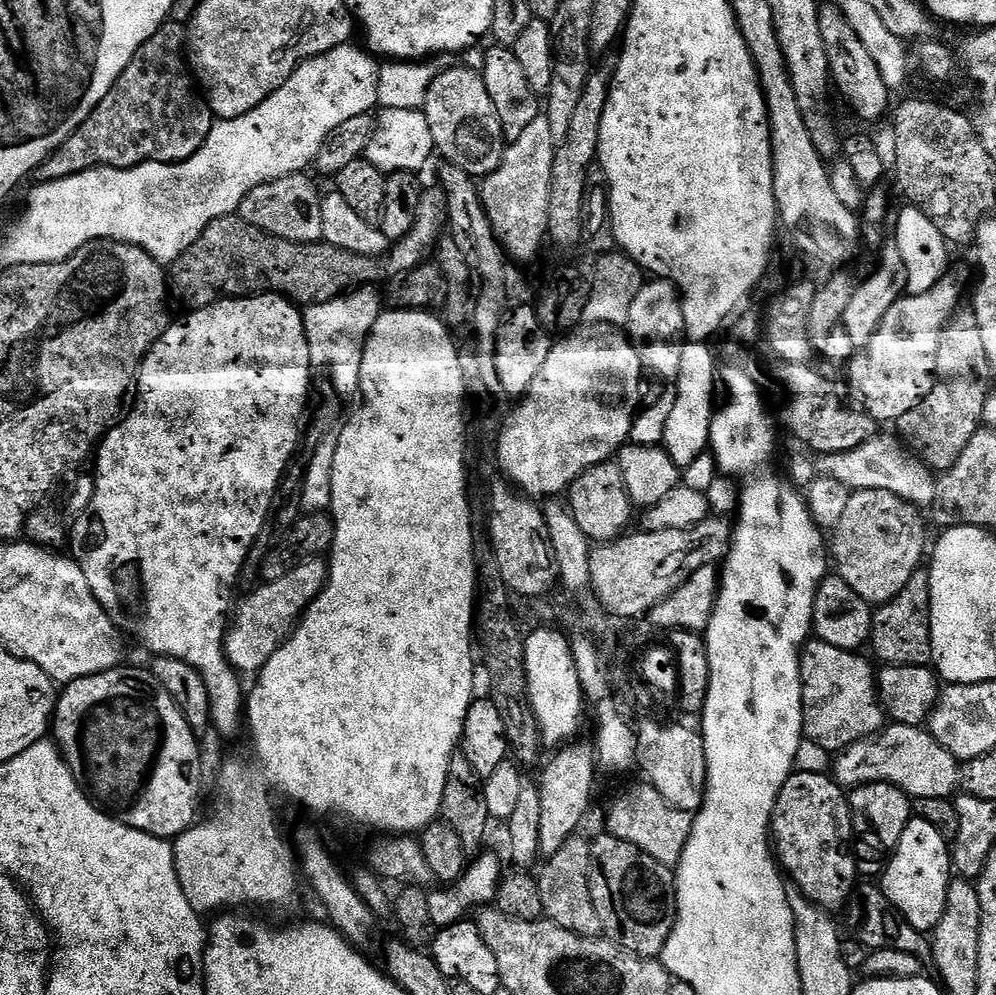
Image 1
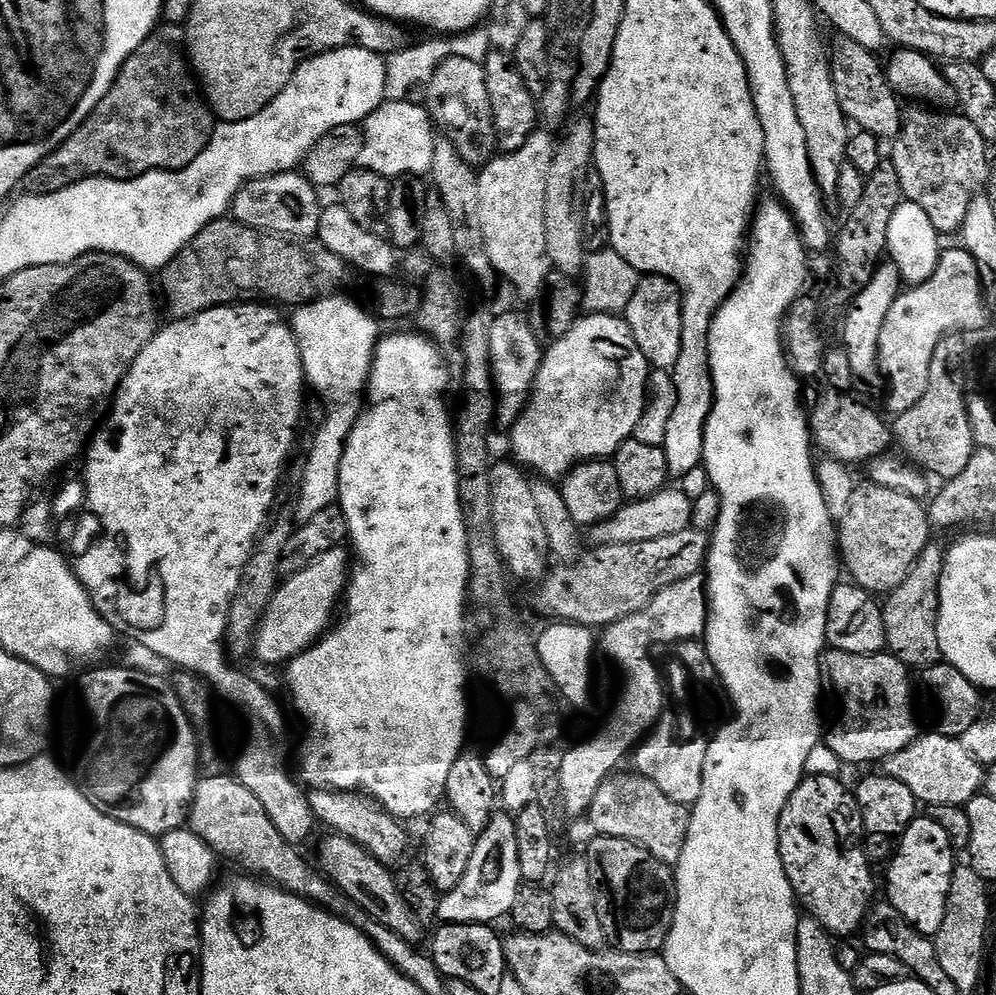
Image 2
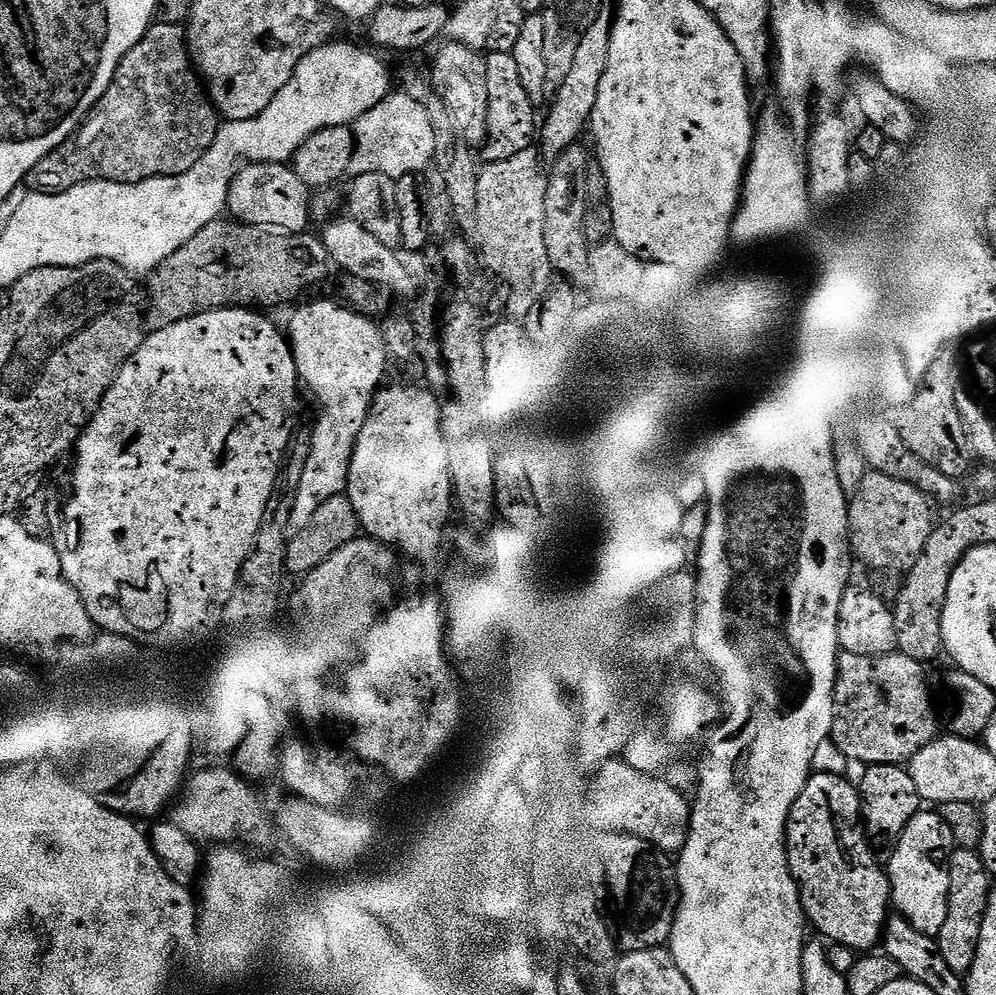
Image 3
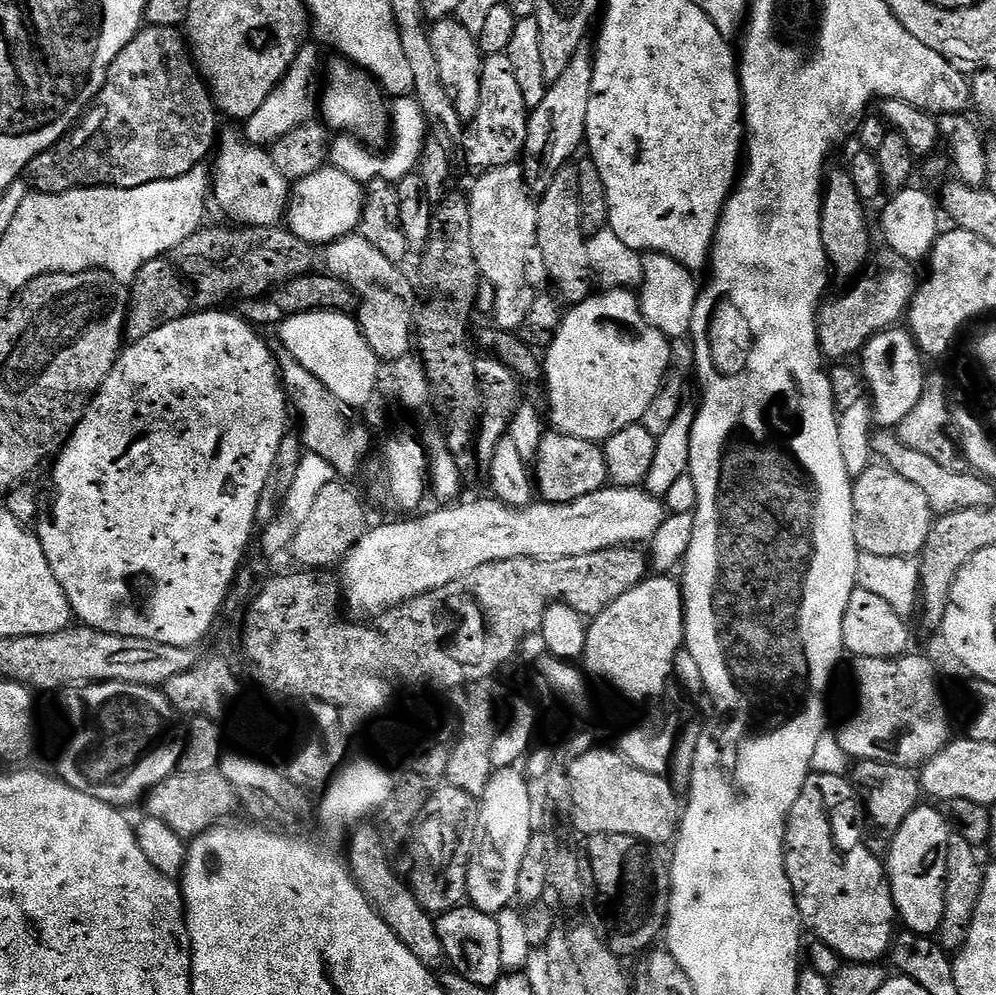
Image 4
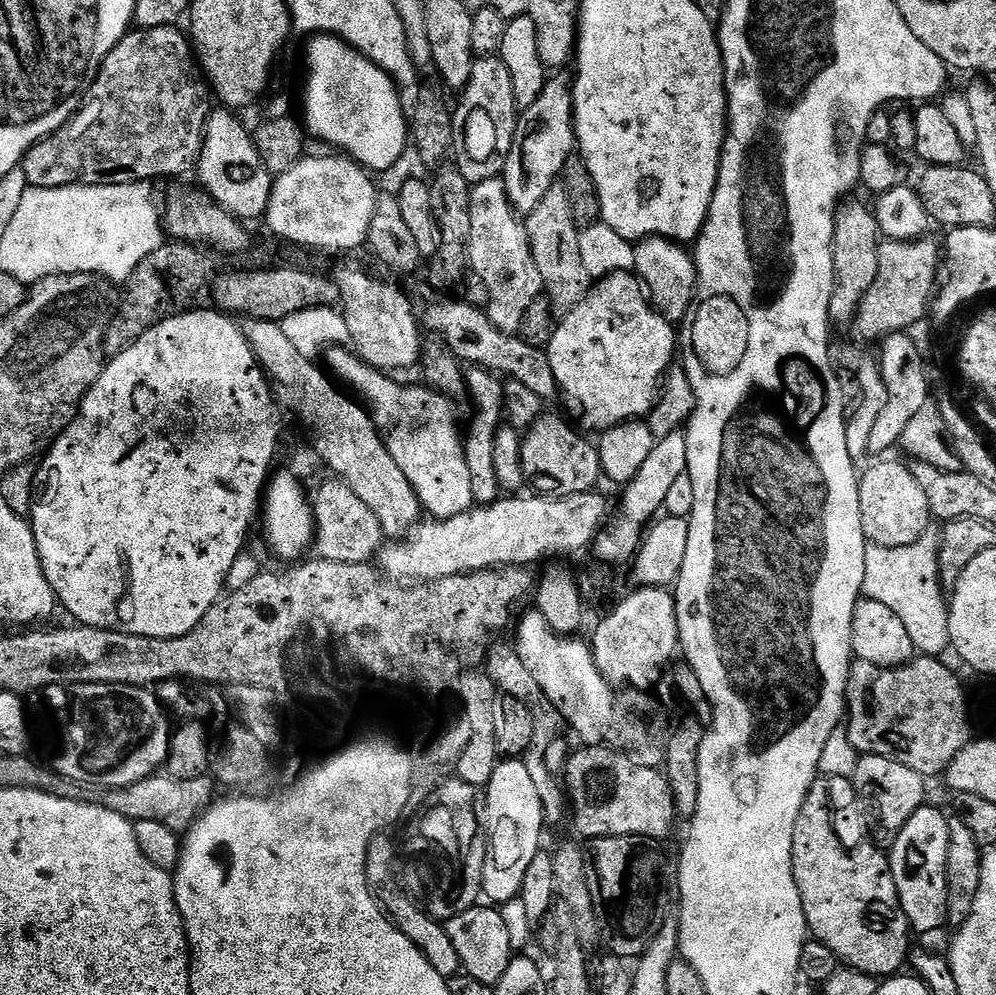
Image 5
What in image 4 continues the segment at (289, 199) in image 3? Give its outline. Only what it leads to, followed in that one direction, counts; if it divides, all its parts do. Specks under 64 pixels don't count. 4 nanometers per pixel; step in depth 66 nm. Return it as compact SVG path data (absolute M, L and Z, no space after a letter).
M228 132L219 137L214 152L216 168L212 177L211 195L214 204L229 216L231 223L246 228L274 228L285 219L288 210L290 182L274 166L271 151L248 143L243 135Z

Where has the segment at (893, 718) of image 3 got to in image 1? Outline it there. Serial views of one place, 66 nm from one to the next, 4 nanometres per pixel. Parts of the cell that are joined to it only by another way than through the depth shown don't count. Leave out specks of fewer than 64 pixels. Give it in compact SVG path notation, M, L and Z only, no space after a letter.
M815 638L809 639L808 643L800 649L800 677L802 678L802 706L804 707L804 739L810 742L818 742L818 746L822 746L829 754L839 753L854 742L864 740L868 736L876 735L886 724L886 713L880 702L880 693L876 690L877 669L875 667L872 669L873 661L871 659L868 661L866 657L860 655L864 654L847 652L838 646L830 646L830 642L822 642Z

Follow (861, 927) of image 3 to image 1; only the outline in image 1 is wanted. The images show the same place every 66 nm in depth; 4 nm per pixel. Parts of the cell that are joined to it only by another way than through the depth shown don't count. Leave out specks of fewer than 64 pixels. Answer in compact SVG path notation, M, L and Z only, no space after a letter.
M793 771L792 777L782 786L778 794L776 811L772 813L770 836L774 841L774 855L779 867L811 904L817 904L819 908L825 910L843 909L852 893L856 891L858 887L856 860L844 849L844 840L852 838L853 834L852 807L848 804L845 789L841 788L831 775L823 772L806 774Z

